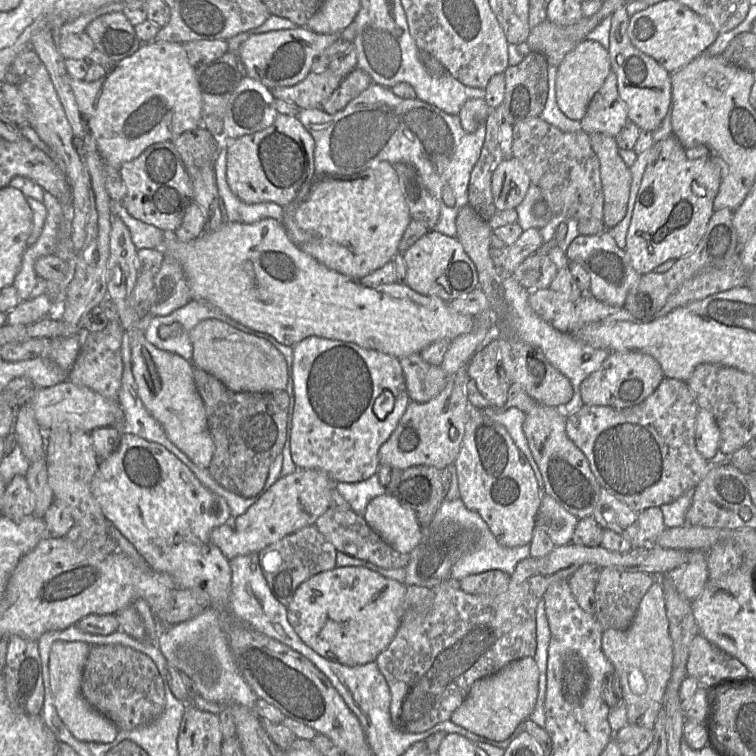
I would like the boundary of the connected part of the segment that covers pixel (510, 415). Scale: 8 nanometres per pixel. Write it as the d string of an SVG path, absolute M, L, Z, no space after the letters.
M490 405L487 407L487 409L482 411L493 421L503 425L507 429L514 443L524 454L529 464L531 465L537 479L538 487L540 488L540 491L543 492L544 481L542 478L542 474L533 457L526 435L523 430L523 424L525 422L526 414L516 407L512 407L503 413L496 413L495 409L498 408Z

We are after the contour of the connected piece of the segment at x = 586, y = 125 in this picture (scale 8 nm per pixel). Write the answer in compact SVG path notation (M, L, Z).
M611 70L579 121L581 129L588 134L604 133L616 137L627 120L626 104L618 92L617 75Z

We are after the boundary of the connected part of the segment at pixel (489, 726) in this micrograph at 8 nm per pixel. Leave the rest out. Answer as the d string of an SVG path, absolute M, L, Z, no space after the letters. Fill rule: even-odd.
M534 658L511 662L496 673L477 680L450 720L476 735L503 741L515 731L518 724L529 718L536 704L538 683L539 670Z

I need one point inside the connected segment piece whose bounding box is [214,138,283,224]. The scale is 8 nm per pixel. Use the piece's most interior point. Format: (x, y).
(236, 210)

